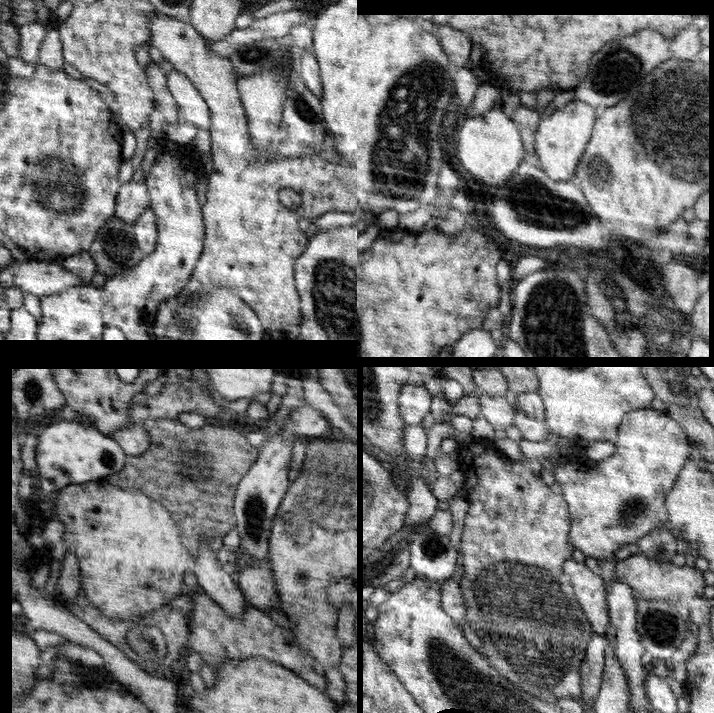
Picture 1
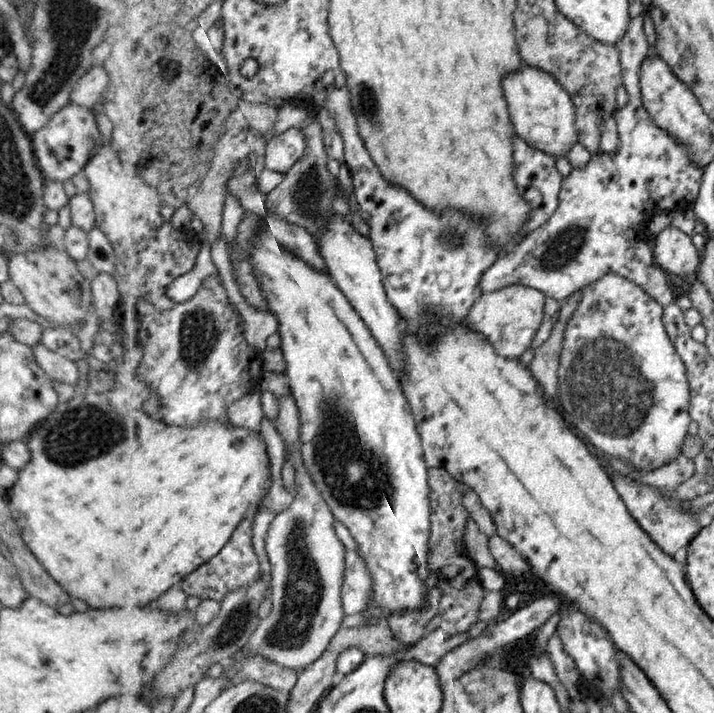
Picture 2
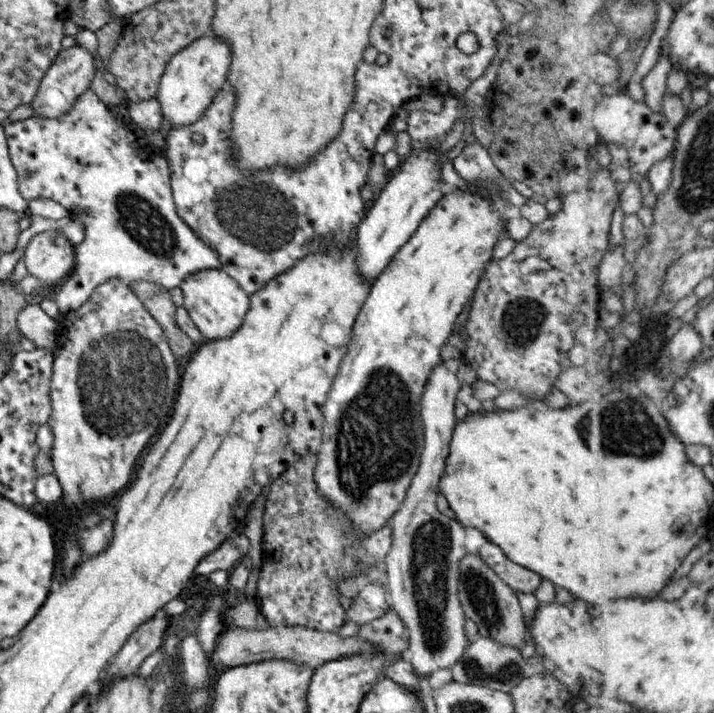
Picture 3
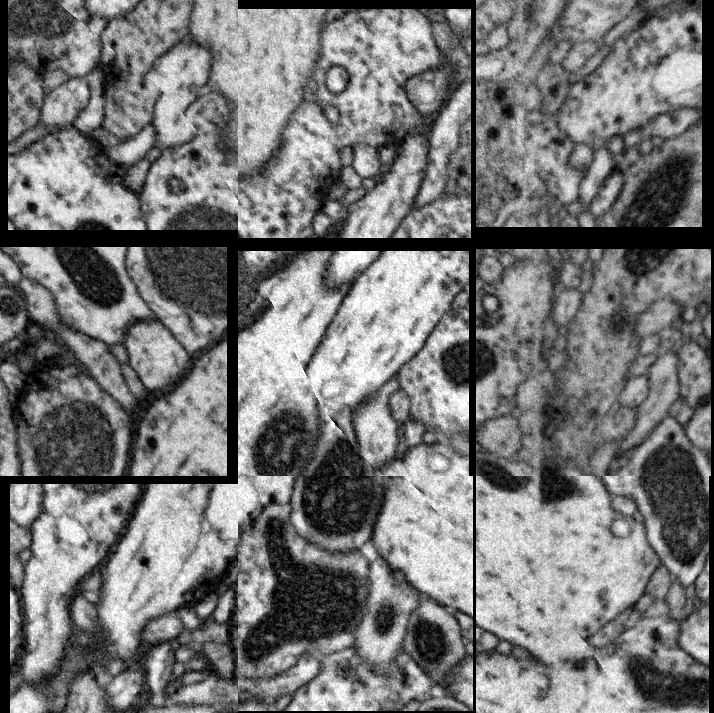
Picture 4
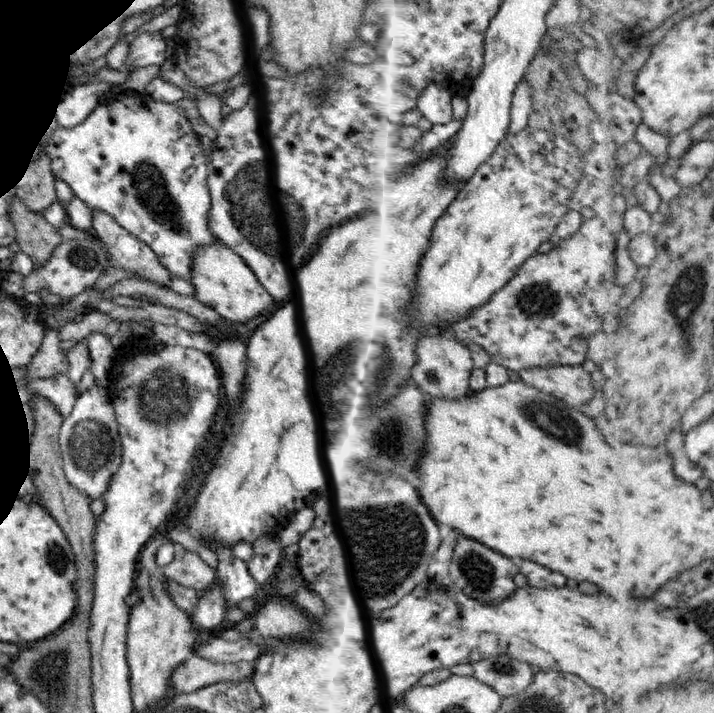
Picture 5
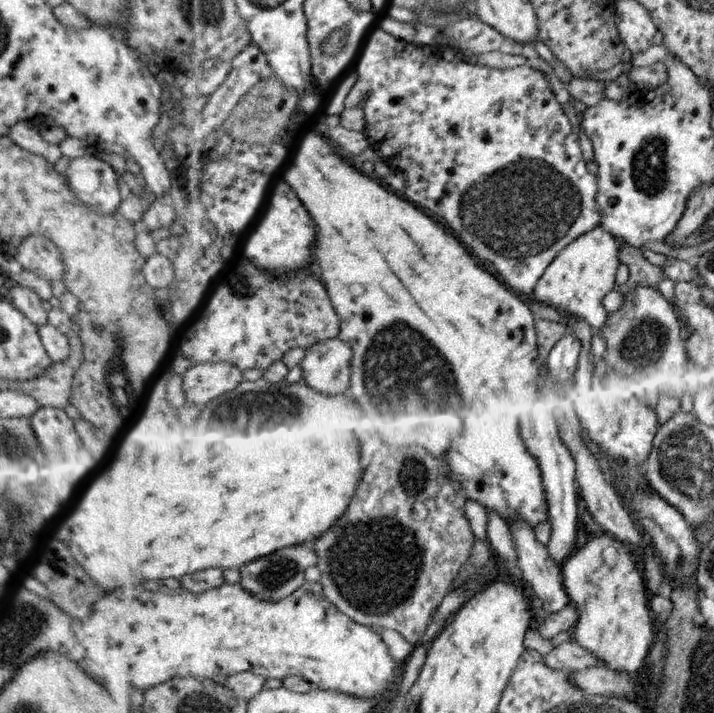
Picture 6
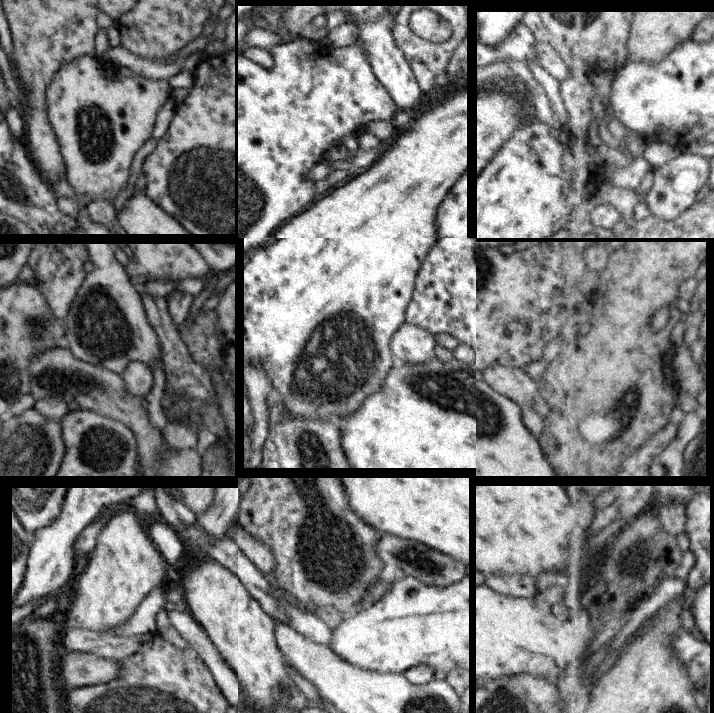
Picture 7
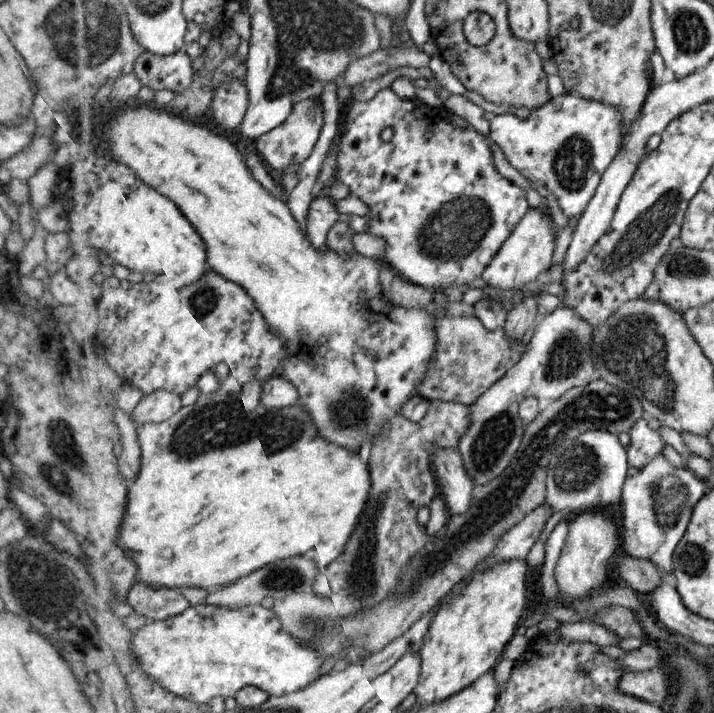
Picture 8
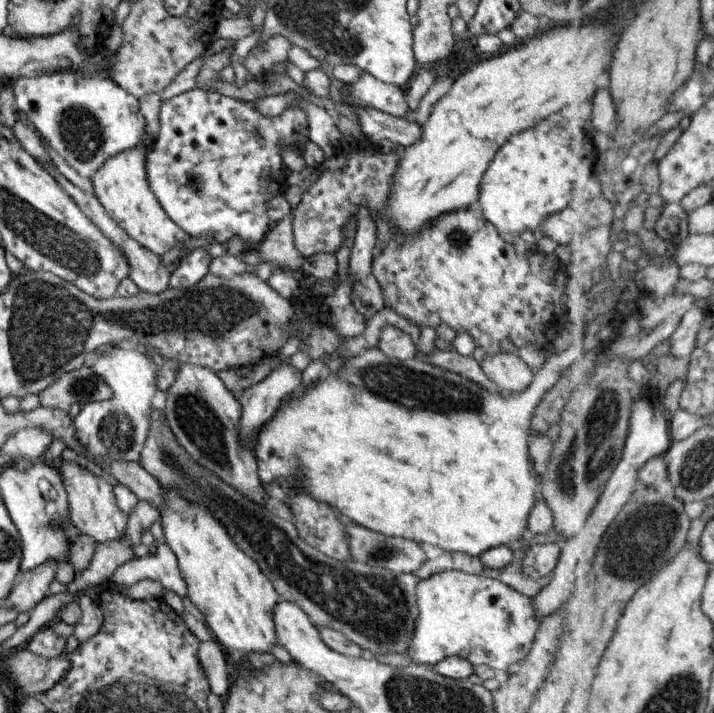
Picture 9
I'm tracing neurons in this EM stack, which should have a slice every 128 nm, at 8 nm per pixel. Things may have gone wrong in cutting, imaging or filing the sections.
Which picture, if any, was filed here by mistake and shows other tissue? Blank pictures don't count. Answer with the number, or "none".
1

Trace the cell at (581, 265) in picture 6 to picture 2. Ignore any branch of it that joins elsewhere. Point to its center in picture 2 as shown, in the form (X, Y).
(509, 319)

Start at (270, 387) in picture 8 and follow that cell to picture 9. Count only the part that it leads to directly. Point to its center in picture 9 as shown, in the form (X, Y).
(393, 343)

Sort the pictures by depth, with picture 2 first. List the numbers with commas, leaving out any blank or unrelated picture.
2, 3, 4, 5, 6, 7, 8, 9

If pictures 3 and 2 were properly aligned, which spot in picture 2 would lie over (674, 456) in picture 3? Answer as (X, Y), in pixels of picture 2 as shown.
(52, 461)

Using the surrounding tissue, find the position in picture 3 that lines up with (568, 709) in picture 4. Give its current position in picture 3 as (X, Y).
(617, 643)

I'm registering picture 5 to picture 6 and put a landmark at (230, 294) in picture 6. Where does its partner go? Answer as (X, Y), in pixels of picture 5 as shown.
(533, 293)

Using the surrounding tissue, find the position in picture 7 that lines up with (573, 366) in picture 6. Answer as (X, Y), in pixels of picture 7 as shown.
(167, 353)

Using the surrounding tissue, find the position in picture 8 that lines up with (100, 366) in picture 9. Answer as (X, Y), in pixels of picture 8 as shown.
(580, 388)

